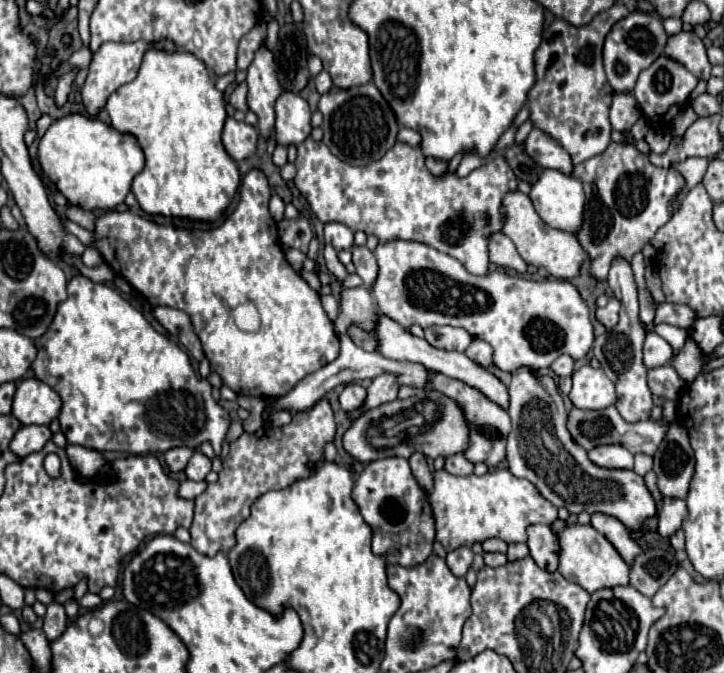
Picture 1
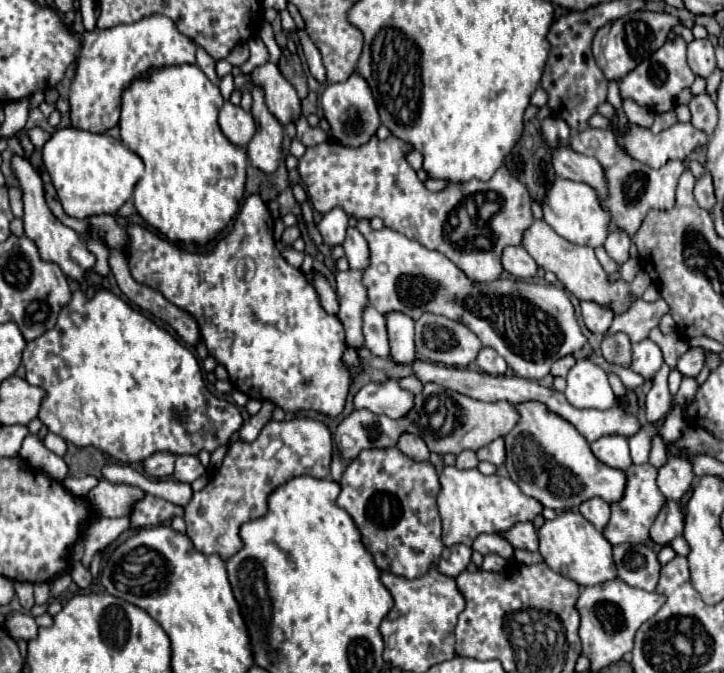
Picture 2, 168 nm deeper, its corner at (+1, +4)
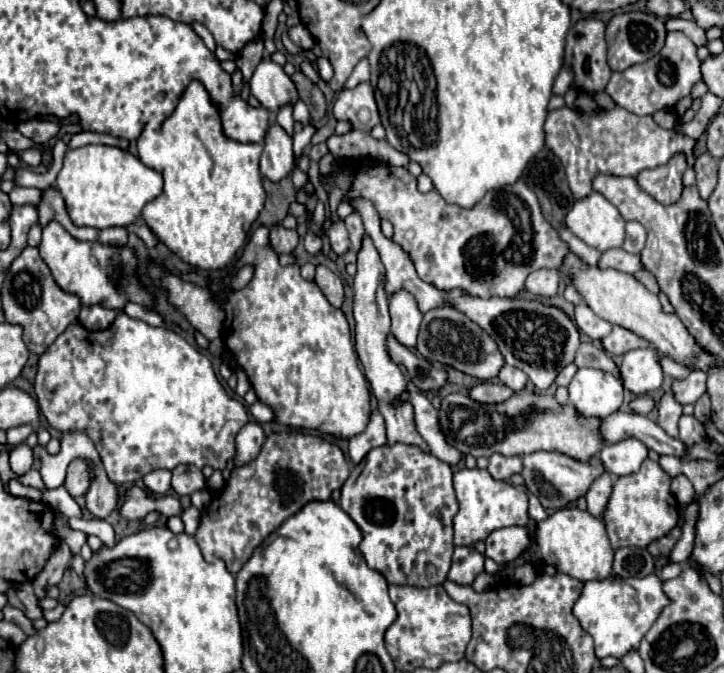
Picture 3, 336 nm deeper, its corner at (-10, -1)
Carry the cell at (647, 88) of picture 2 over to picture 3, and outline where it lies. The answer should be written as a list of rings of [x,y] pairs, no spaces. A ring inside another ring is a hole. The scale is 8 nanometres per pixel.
[[[668,32],[666,44],[660,50],[660,54],[624,72],[614,72],[606,86],[606,92],[618,106],[644,116],[644,114],[654,114],[656,110],[662,108],[674,108],[678,100],[690,96],[692,86],[698,84],[700,80],[702,74],[700,74],[700,60],[696,56],[696,46],[684,32]]]

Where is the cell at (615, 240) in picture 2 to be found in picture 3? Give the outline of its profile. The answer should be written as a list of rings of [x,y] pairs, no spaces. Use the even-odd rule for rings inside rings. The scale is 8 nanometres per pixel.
[[[626,222],[626,242],[624,242],[624,250],[630,254],[640,254],[646,242],[646,230],[640,222]]]

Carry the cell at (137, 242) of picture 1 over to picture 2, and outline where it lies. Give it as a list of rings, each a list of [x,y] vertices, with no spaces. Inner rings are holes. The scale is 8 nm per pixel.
[[[251,195],[251,197],[245,199],[245,203],[241,207],[241,213],[237,215],[231,233],[225,239],[221,239],[211,253],[189,253],[189,251],[183,251],[175,243],[171,243],[171,241],[167,241],[167,239],[151,233],[151,231],[147,231],[147,229],[143,229],[139,225],[131,225],[127,229],[127,233],[131,237],[131,243],[129,243],[129,247],[125,247],[125,255],[129,259],[131,275],[135,277],[135,281],[139,281],[143,285],[149,285],[149,287],[153,287],[157,291],[161,291],[165,295],[165,299],[169,299],[173,305],[185,309],[187,313],[191,313],[197,319],[199,329],[201,329],[201,337],[203,337],[209,353],[217,359],[217,363],[225,365],[225,369],[229,371],[229,381],[233,383],[235,389],[239,389],[241,393],[245,393],[249,399],[271,401],[271,403],[275,403],[277,407],[281,407],[283,411],[289,411],[289,413],[317,411],[317,413],[323,413],[323,415],[329,415],[329,417],[337,417],[343,411],[345,401],[347,401],[347,395],[349,395],[349,385],[351,385],[351,375],[349,375],[349,371],[345,367],[345,361],[343,361],[343,353],[347,349],[343,325],[341,325],[339,317],[325,313],[325,309],[319,303],[317,291],[313,289],[313,285],[309,283],[309,279],[303,275],[303,271],[297,269],[297,267],[291,267],[281,257],[281,253],[277,251],[275,239],[273,239],[273,217],[267,211],[267,207],[265,207],[265,203],[261,201],[259,195]]]

